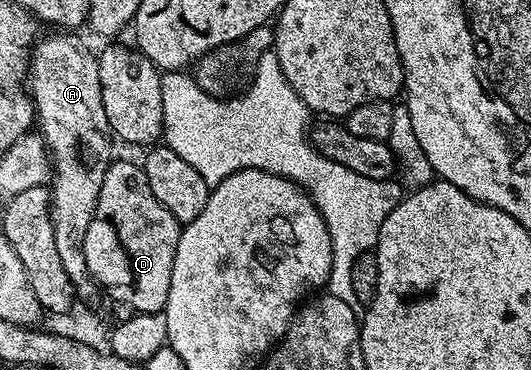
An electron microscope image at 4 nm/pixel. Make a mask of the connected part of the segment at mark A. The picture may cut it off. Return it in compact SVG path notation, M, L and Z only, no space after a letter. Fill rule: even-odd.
M50 33L46 40L35 42L28 68L28 94L34 100L36 127L42 136L42 142L52 164L52 182L49 184L50 220L52 233L56 237L56 249L64 265L64 273L74 286L75 296L79 300L93 300L100 288L84 261L84 237L88 225L94 219L96 201L100 197L100 185L104 185L104 173L112 162L110 139L112 132L105 116L104 102L101 100L100 69L95 52L90 52L74 33Z

